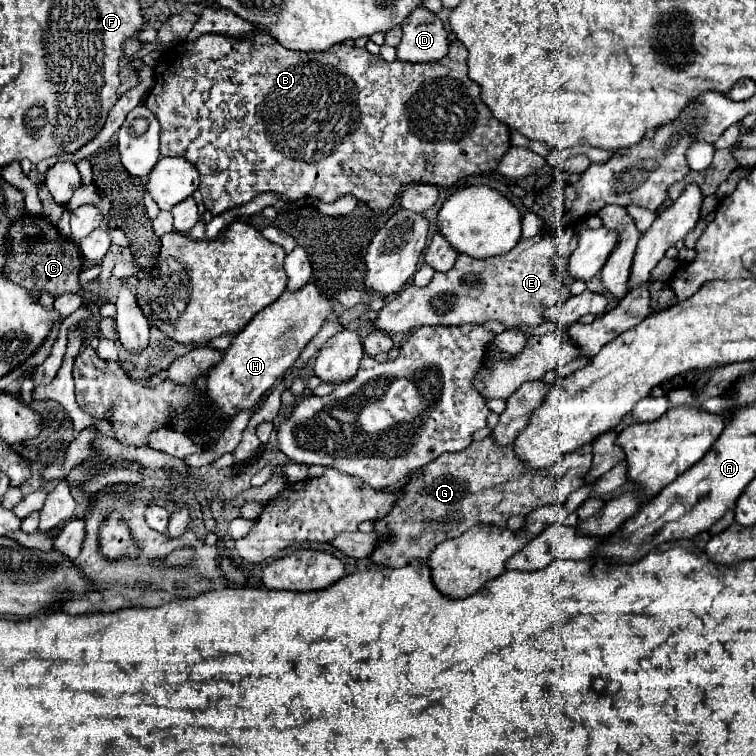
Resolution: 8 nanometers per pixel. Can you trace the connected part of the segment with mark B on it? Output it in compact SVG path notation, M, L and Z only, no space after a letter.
M254 28L250 36L232 38L224 34L206 34L194 40L192 44L180 44L162 52L156 64L156 84L150 90L144 102L154 116L158 118L162 132L160 132L160 150L162 156L182 154L186 156L200 172L200 192L204 198L206 208L218 216L220 212L242 206L250 202L260 192L280 192L290 200L298 200L304 196L318 196L324 202L332 202L342 194L354 194L356 198L364 200L372 210L384 212L388 210L400 192L402 184L422 182L422 184L436 184L436 186L450 186L456 184L460 178L480 172L492 172L498 168L502 156L510 148L510 126L496 120L490 108L480 98L480 86L468 78L466 72L466 48L454 40L450 42L448 54L442 60L426 62L426 64L412 64L412 62L386 62L382 58L372 56L366 48L336 44L334 50L328 52L292 52L286 50L270 32Z

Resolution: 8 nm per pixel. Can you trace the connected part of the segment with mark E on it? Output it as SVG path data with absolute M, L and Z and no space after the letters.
M544 230L534 238L522 238L508 254L492 258L470 258L458 254L456 264L448 272L436 272L424 288L408 284L394 300L390 300L374 320L374 328L382 332L406 332L420 326L462 326L484 324L496 320L506 328L538 328L546 322L544 312L554 304L568 300L570 288L562 282L554 258L558 254L556 234Z

